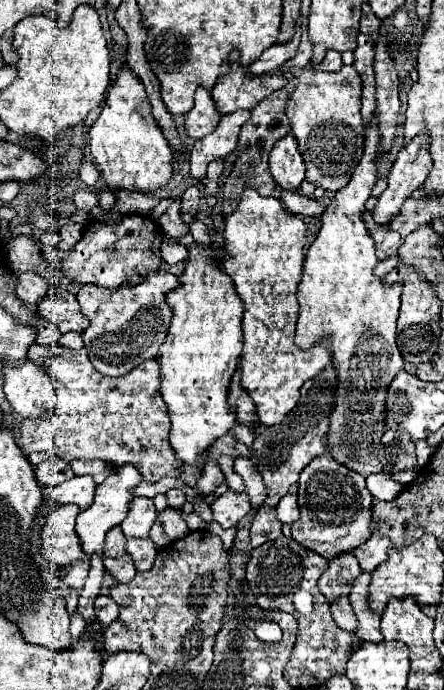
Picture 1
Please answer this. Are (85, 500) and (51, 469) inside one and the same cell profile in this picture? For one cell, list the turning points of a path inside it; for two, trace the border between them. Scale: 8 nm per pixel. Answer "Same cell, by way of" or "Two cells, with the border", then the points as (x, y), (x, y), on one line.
Two cells, with the border (56, 487), (60, 484), (63, 484), (64, 482), (67, 482), (68, 480), (71, 480), (72, 478), (75, 478), (75, 476)

